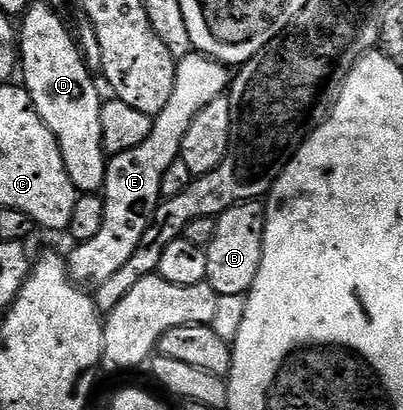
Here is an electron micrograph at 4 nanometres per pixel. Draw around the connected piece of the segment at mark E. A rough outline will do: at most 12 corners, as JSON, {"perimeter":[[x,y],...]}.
{"perimeter":[[207,54],[177,59],[148,140],[109,159],[104,224],[68,254],[97,288],[132,260],[192,120],[227,93]]}

